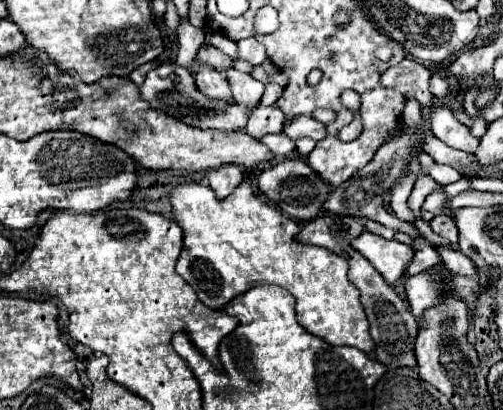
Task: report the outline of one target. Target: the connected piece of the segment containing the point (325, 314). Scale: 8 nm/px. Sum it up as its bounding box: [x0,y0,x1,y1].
[170,181,374,353]

